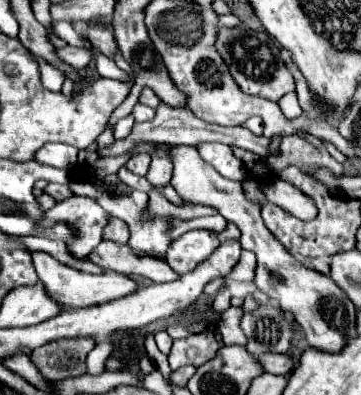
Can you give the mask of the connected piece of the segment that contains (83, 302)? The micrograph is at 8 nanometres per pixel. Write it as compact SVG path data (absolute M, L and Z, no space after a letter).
M41 251L33 253L33 265L37 269L39 281L43 283L47 295L57 305L61 305L63 311L67 311L67 309L83 309L83 307L93 307L93 305L103 305L103 303L109 303L109 301L119 299L119 297L125 297L125 295L129 295L129 293L133 293L133 291L139 289L139 285L135 281L127 279L123 273L107 269L103 275L89 275L89 273L71 269L71 267L59 263L57 259L53 259L51 255L41 253Z

